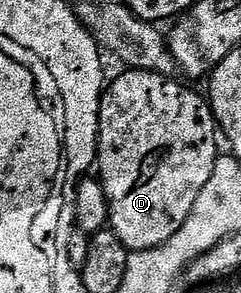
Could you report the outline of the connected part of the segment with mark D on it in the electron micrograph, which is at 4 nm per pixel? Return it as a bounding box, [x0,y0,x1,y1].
[95,70,219,251]

